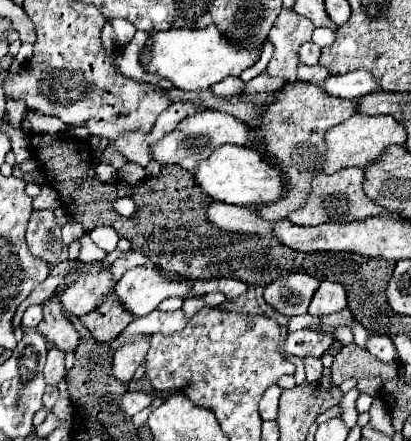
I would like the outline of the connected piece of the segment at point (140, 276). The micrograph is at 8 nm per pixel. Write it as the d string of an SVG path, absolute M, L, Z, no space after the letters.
M136 266L124 272L114 288L114 298L134 316L150 314L164 298L188 294L188 282L166 280L154 266Z

